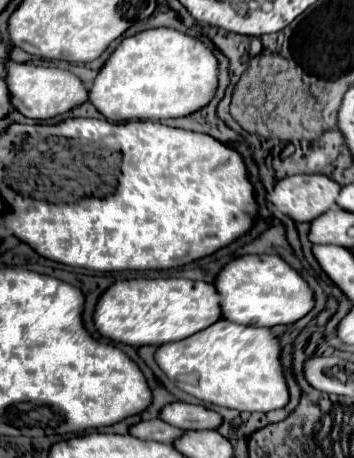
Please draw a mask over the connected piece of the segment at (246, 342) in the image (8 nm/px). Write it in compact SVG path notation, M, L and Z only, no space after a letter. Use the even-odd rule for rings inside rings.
M218 320L186 340L160 346L156 362L180 390L216 406L242 412L270 412L290 402L280 338L270 328Z

